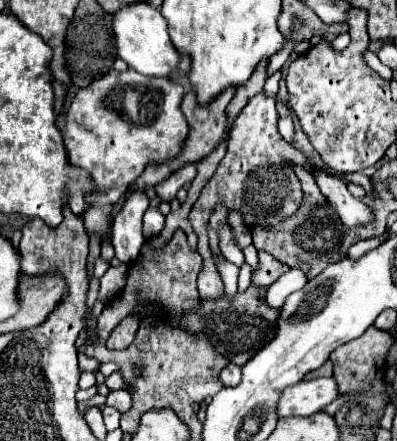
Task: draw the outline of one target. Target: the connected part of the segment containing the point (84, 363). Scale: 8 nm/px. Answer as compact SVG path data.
M89 334L86 340L86 343L78 349L78 362L79 368L81 368L81 372L99 372L99 362L95 360L95 358L89 358L89 356L85 356L84 351L89 344Z

